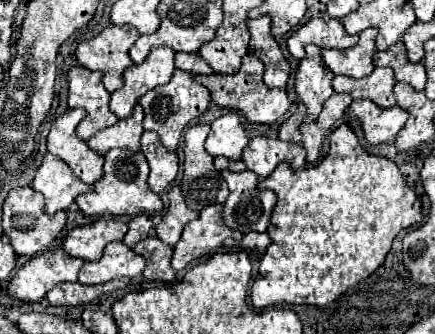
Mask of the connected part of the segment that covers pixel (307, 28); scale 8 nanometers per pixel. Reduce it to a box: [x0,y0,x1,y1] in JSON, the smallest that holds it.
[288,17,358,59]

